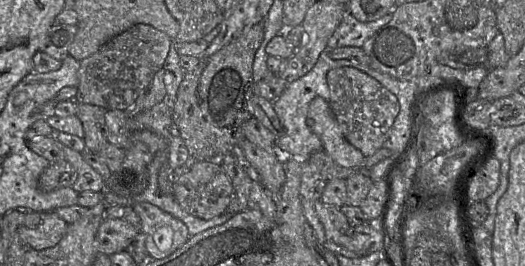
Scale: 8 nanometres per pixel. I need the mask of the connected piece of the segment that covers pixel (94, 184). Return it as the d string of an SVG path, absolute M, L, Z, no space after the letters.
M62 143L61 146L65 160L68 161L78 173L78 178L72 186L73 189L78 193L94 191L104 194L106 180L85 161L83 152L75 151Z

